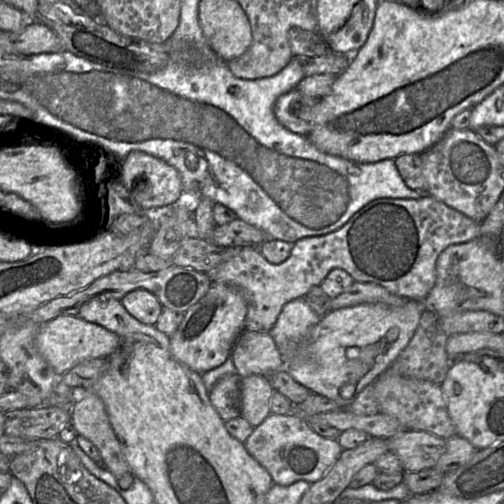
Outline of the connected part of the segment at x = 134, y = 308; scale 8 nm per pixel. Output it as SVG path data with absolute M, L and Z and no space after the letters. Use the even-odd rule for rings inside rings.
M135 289L120 301L133 317L151 326L156 325L163 308L157 297L145 289Z

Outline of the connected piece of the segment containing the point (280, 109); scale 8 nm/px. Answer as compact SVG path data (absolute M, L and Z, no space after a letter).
M294 88L277 98L274 104L274 114L288 130L307 136L313 129L315 107L319 100Z

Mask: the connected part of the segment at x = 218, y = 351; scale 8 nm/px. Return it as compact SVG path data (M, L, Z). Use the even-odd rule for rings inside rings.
M212 282L207 293L184 313L181 324L170 337L170 352L172 356L200 374L220 366L231 356L235 342L245 330L246 314L247 302L239 288L222 282Z

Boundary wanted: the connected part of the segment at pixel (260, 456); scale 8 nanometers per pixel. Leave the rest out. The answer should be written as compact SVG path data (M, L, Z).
M270 413L244 442L246 450L271 475L273 482L288 486L304 480L313 484L331 468L343 451L338 439L327 439L318 435L305 416L298 413L276 415Z

